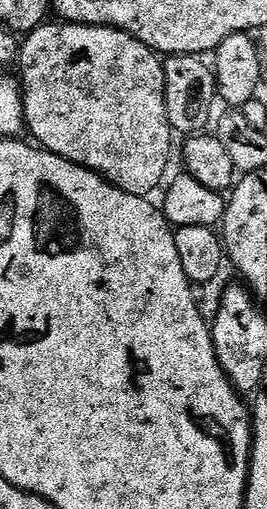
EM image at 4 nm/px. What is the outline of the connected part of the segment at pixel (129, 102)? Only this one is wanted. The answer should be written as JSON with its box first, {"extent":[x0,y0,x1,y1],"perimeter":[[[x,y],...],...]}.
{"extent":[19,22,175,197],"perimeter":[[[44,22],[24,37],[19,48],[20,64],[25,126],[40,147],[101,173],[110,184],[127,194],[148,197],[153,194],[149,192],[162,187],[175,133],[167,118],[165,65],[158,53],[143,46],[139,38],[131,38],[131,34],[114,28]]]}

